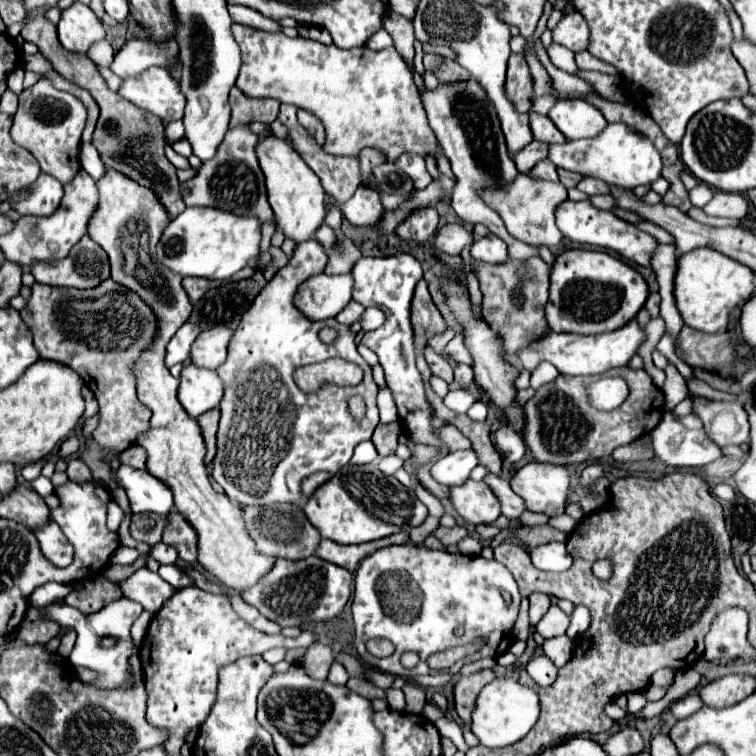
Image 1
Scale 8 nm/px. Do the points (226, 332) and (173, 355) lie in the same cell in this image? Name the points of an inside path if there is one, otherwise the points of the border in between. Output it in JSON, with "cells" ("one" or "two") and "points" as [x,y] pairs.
{"cells":"two","points":[[187,363],[188,357],[190,357],[191,346],[194,344],[194,341],[198,338],[198,335],[200,335],[200,333],[203,330]]}

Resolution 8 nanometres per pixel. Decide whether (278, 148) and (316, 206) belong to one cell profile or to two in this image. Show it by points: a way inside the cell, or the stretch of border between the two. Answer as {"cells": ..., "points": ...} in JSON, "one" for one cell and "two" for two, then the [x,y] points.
{"cells":"one","points":[[301,188],[316,200]]}

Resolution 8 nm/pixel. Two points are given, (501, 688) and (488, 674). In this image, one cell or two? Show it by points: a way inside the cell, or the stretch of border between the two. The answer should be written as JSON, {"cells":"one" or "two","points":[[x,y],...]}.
{"cells":"two","points":[[469,727],[478,693],[499,676]]}

